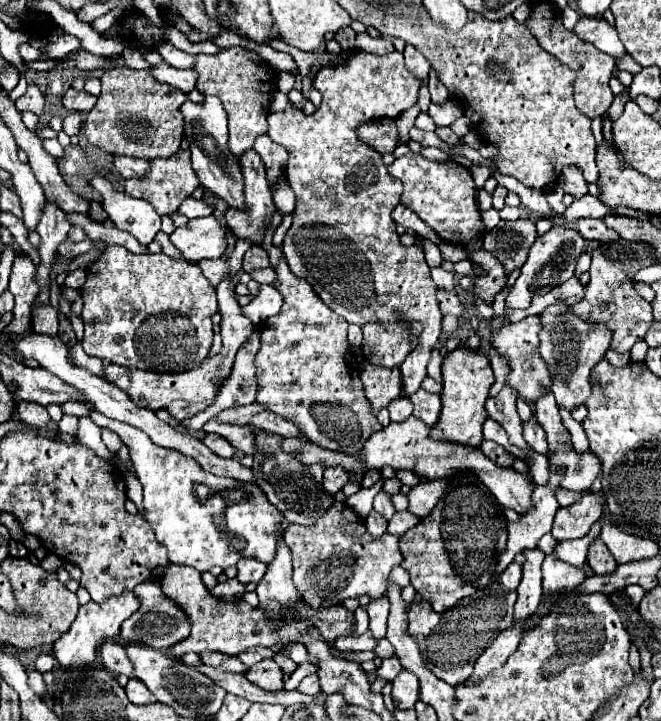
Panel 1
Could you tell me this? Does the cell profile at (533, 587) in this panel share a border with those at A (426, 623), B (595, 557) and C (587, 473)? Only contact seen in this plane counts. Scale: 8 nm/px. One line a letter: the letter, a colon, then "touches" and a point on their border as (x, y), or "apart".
A: touches (514, 606)
B: apart
C: apart

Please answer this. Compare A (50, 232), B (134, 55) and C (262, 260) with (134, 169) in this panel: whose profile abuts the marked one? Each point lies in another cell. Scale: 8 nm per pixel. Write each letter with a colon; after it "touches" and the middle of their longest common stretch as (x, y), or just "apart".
A: apart
B: apart
C: apart

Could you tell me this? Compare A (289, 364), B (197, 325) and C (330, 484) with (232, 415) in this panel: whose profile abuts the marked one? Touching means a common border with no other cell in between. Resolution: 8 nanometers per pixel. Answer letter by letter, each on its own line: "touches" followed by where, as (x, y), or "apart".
A: touches (261, 404)
B: apart
C: apart

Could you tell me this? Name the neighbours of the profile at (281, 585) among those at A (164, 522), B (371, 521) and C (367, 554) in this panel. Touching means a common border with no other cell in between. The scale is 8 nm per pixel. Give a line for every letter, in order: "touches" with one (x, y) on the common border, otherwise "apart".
A: touches (276, 552)
B: apart
C: touches (291, 568)

